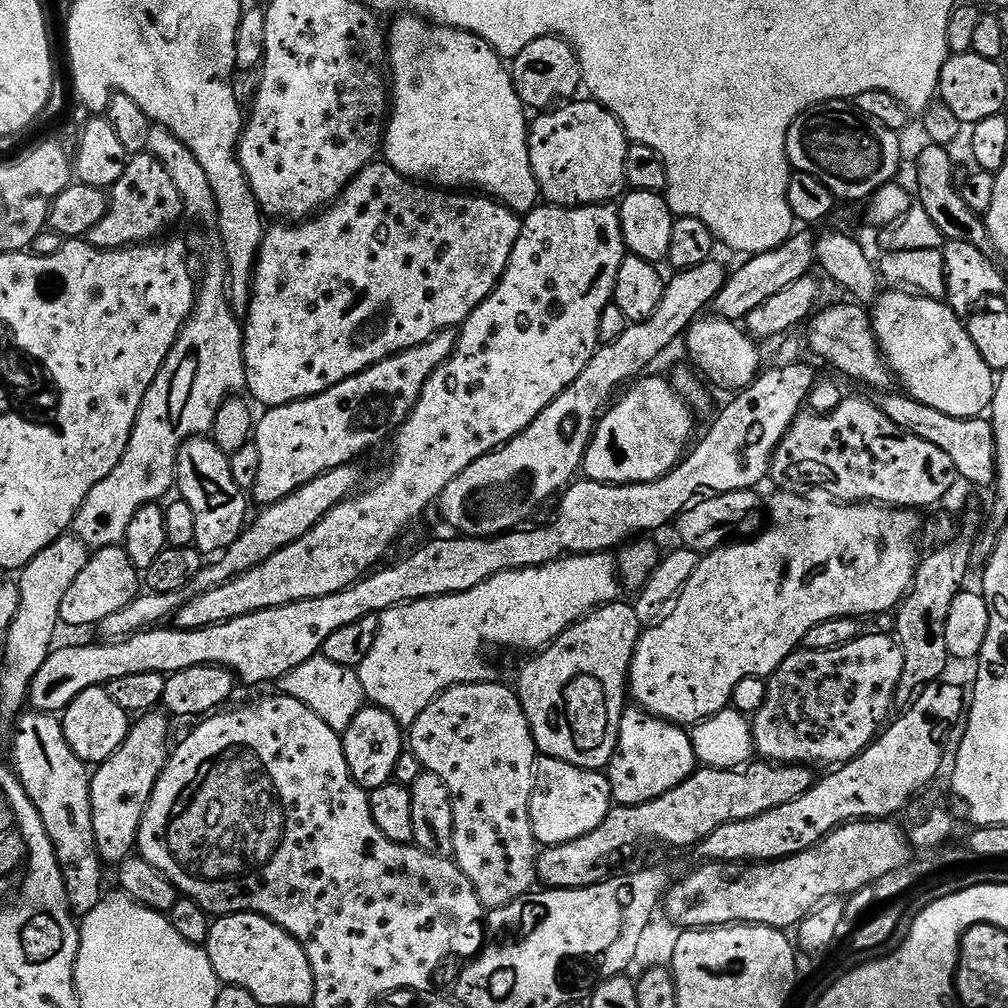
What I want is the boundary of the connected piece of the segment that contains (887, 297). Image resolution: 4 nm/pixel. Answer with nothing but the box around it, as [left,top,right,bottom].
[870,290,997,420]

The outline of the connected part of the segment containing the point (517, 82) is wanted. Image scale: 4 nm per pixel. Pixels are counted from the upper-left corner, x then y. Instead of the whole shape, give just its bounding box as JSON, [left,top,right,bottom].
[510,36,582,110]

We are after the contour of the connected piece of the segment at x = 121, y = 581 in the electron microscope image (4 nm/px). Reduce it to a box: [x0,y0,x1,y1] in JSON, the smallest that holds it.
[60,547,142,628]

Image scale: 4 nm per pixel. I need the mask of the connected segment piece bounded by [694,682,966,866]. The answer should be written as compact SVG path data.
M937 682L928 684L924 689L903 709L904 716L896 721L893 719L877 735L876 739L858 753L853 760L841 764L829 776L824 776L815 781L806 794L794 798L794 802L786 802L782 806L774 806L774 810L766 810L754 818L746 818L738 822L726 822L695 845L694 853L697 861L716 861L727 866L735 866L743 860L748 862L771 862L786 859L787 856L810 850L811 847L827 838L828 835L840 825L848 824L853 820L882 820L892 818L895 812L900 812L912 796L916 796L940 772L940 763L944 760L944 735L951 724L959 725L966 712L966 692L956 684Z

